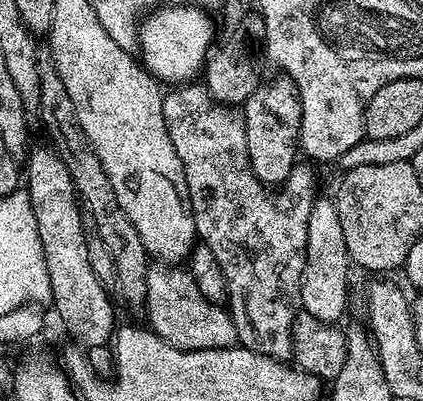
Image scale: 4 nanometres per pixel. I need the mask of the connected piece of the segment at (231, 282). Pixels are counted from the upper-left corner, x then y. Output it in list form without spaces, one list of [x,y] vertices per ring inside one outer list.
[[[187,83],[175,87],[163,98],[165,127],[181,159],[185,183],[191,196],[191,214],[198,240],[213,251],[221,263],[227,287],[227,305],[237,327],[238,344],[255,354],[286,362],[292,358],[292,325],[301,311],[300,283],[303,282],[309,211],[317,196],[315,173],[310,164],[296,164],[276,197],[270,197],[268,186],[254,176],[246,151],[246,133],[242,116],[234,108],[212,99],[206,87]]]

